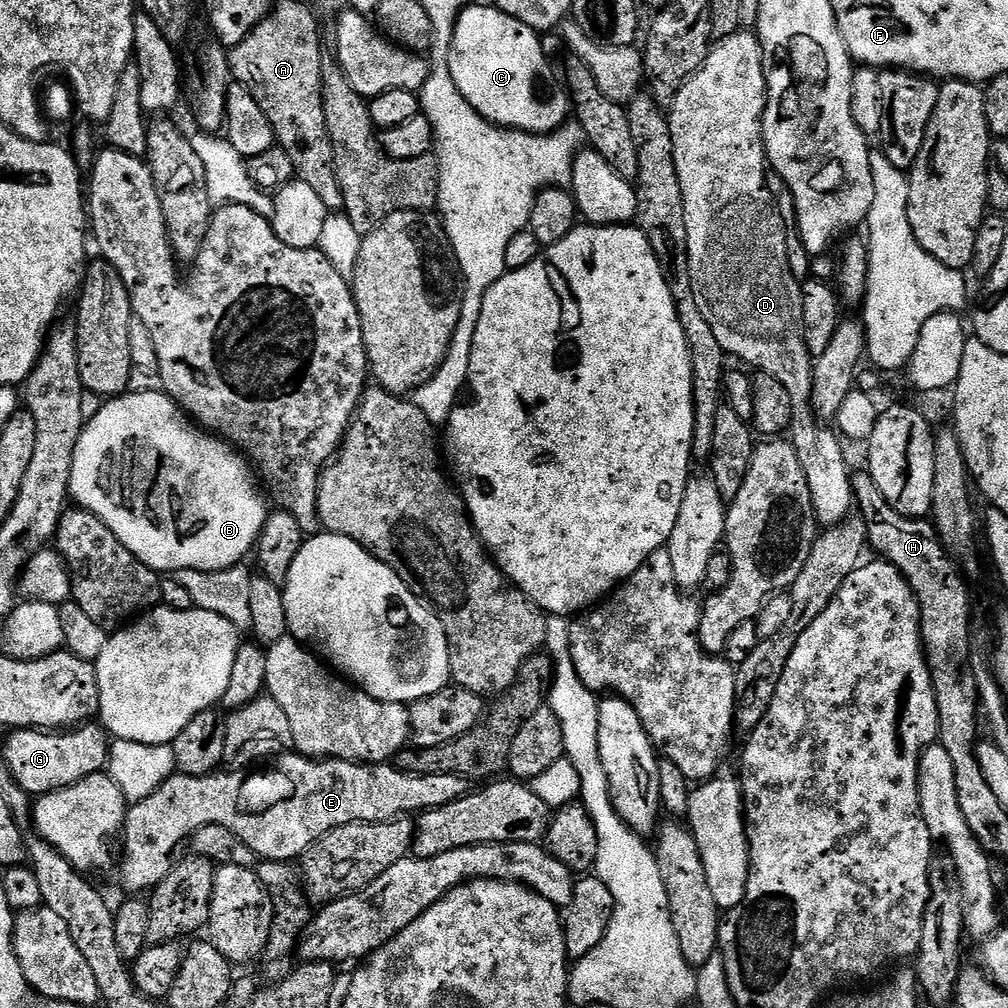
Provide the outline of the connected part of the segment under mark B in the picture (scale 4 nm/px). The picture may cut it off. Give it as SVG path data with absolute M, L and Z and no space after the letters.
M127 391L123 396L113 396L105 399L104 404L96 413L91 413L85 423L84 432L78 438L78 446L74 450L74 462L70 470L70 486L68 491L71 499L86 512L93 512L134 554L143 564L150 566L161 574L175 574L182 570L202 570L203 572L217 572L227 568L237 567L244 555L255 549L260 535L264 530L264 523L270 515L269 501L254 475L251 463L228 441L219 436L209 435L205 429L197 426L181 409L167 392L135 392Z

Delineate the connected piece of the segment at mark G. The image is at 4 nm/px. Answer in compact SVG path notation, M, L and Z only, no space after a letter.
M89 722L71 730L37 730L21 728L13 731L12 736L4 744L2 758L10 766L18 786L26 790L29 796L39 798L57 792L63 788L82 782L82 778L90 778L94 774L105 771L108 767L108 749L110 747L109 733L99 723Z

